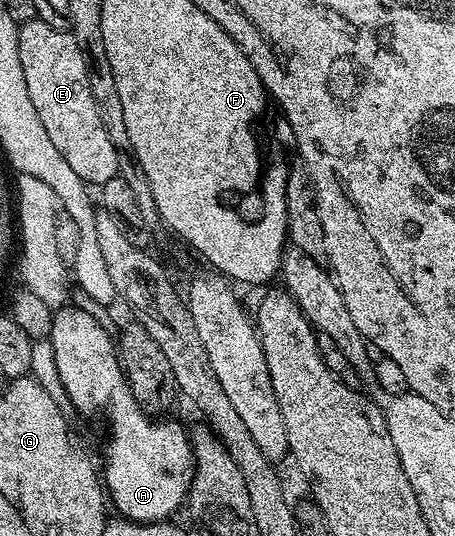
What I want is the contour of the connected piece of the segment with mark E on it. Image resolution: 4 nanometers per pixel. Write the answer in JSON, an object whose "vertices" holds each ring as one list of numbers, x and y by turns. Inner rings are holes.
{"vertices":[[35,19,19,28,18,46,20,67,24,67,24,79,28,83,26,100,29,108,40,115,40,123,44,123,44,131,48,131,56,151,64,155,72,171,76,171,87,186,101,187,108,179,119,176,119,151,112,139,108,139,100,111,96,111,86,54,80,51,73,33]]}

